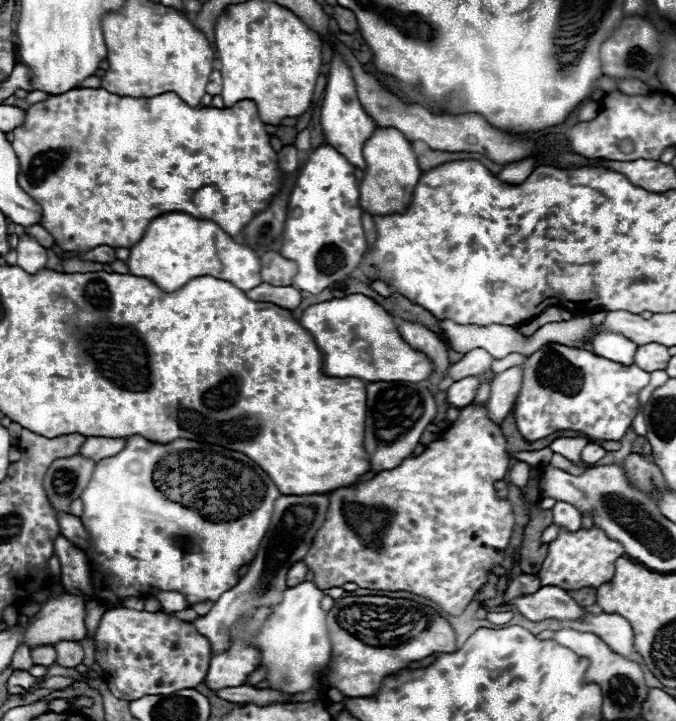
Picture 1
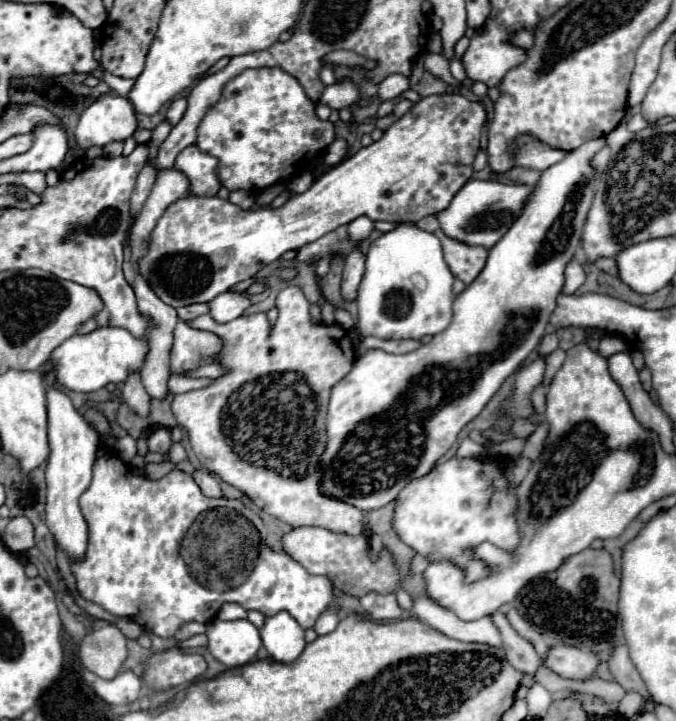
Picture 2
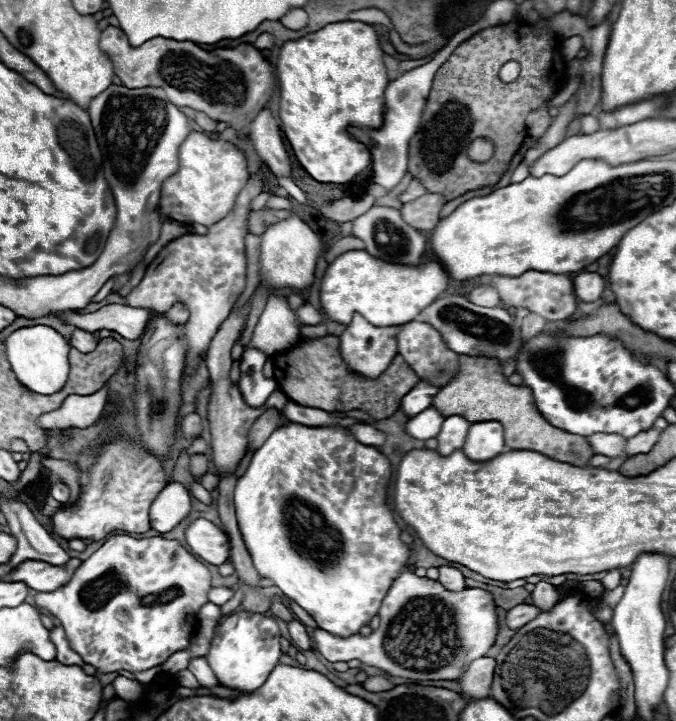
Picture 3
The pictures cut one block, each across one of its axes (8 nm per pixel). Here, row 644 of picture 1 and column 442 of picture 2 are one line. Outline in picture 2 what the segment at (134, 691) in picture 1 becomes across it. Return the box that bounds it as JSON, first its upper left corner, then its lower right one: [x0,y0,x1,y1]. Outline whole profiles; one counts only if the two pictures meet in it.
[138,94,486,308]

